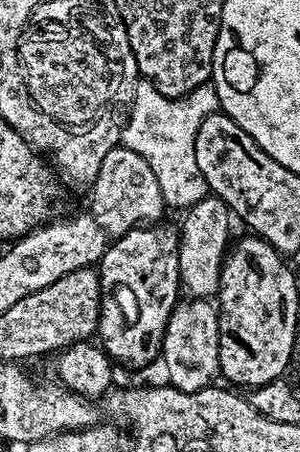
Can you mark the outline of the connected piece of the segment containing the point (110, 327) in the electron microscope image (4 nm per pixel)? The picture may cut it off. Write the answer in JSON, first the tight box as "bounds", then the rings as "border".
{"bounds":[97,225,181,367],"border":[[[144,225],[142,227],[135,227],[129,233],[118,236],[108,246],[102,259],[97,264],[97,272],[100,281],[100,309],[99,309],[99,325],[97,328],[97,339],[101,344],[108,357],[116,364],[124,363],[127,367],[147,367],[151,362],[158,360],[161,355],[161,348],[163,345],[163,335],[167,332],[167,322],[169,317],[175,311],[177,304],[181,299],[181,284],[179,281],[179,233],[174,226],[159,227],[163,225]]]}

